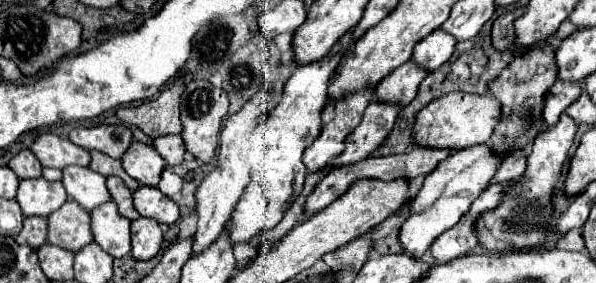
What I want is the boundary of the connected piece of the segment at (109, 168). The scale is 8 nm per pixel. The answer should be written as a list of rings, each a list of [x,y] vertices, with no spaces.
[[[90,151],[90,157],[92,157],[90,169],[94,169],[96,173],[102,173],[104,177],[108,177],[108,175],[118,175],[118,177],[124,179],[124,183],[128,185],[130,191],[136,191],[136,189],[138,189],[138,183],[122,169],[122,163],[120,163],[118,159],[112,159],[112,157],[108,157],[108,155],[100,153],[100,151]]]

